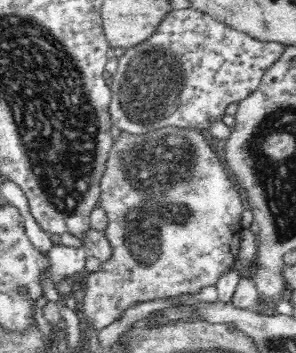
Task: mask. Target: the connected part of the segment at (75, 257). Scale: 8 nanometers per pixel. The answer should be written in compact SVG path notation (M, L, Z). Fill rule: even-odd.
M62 244L53 245L49 252L49 262L53 268L53 279L56 280L56 288L64 288L63 277L72 276L76 272L84 271L87 253L84 248L67 247Z

